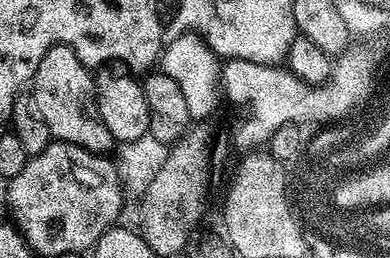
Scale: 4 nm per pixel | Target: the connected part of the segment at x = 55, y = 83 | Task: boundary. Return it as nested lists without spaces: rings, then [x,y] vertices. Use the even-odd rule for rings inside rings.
[[[69,45],[50,47],[50,51],[42,55],[42,63],[38,63],[38,71],[30,82],[34,103],[38,103],[38,112],[46,119],[46,127],[50,127],[55,140],[108,155],[113,152],[114,142],[106,123],[102,123],[102,115],[98,115],[95,91],[96,83],[89,66],[80,62]]]

